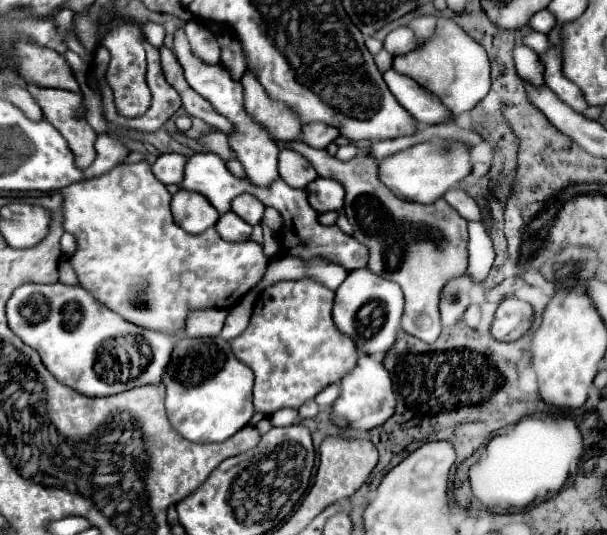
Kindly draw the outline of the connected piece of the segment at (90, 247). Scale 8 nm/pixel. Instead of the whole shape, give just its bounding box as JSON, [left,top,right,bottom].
[62,161,268,333]

